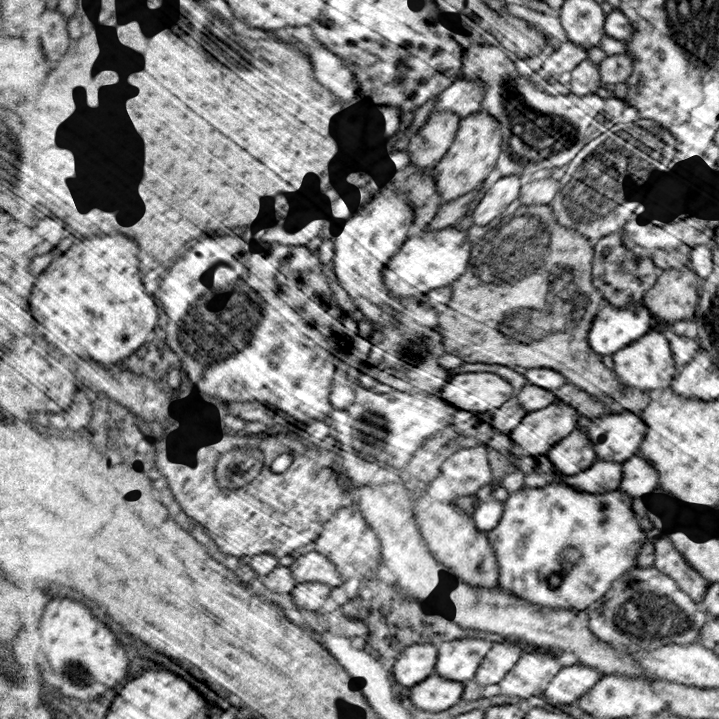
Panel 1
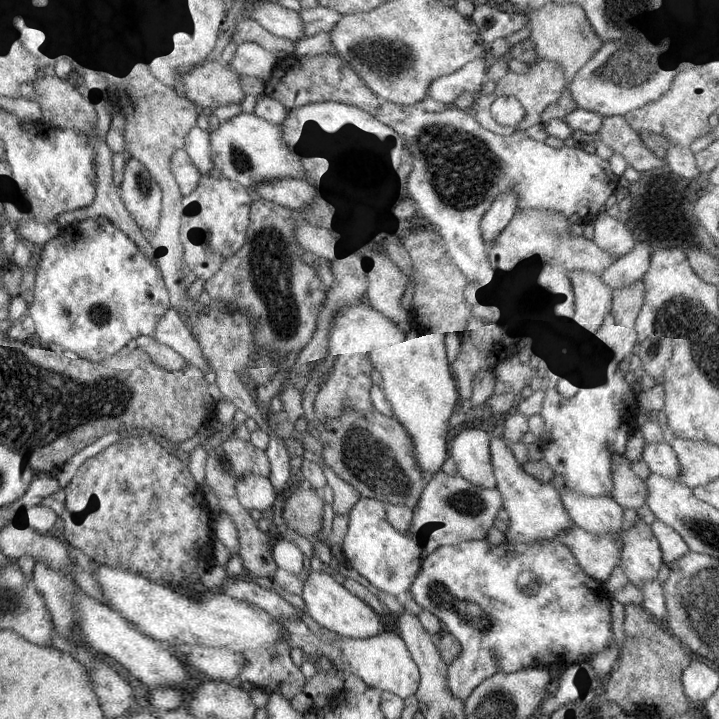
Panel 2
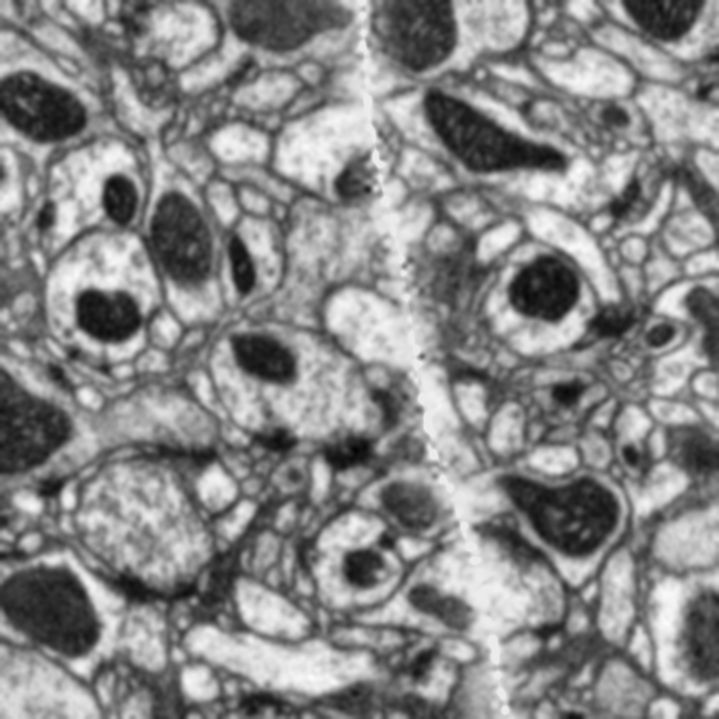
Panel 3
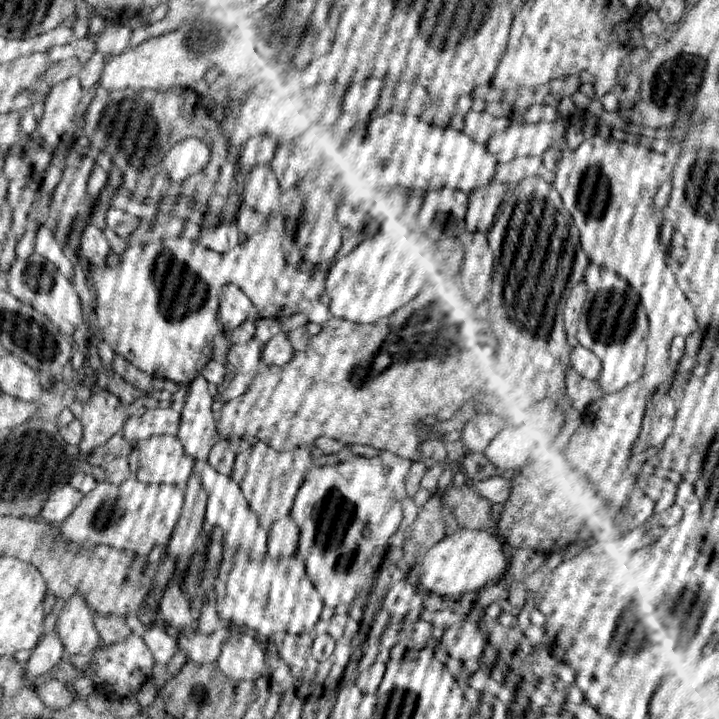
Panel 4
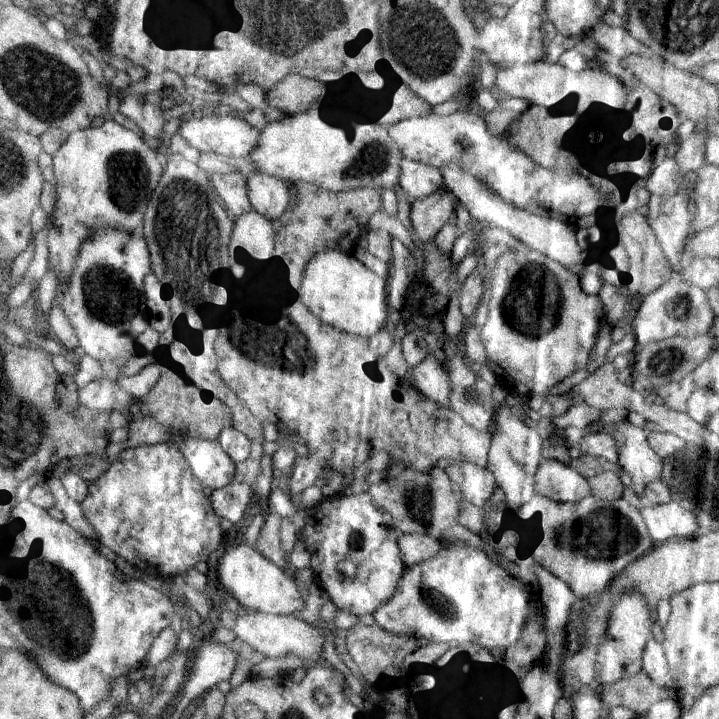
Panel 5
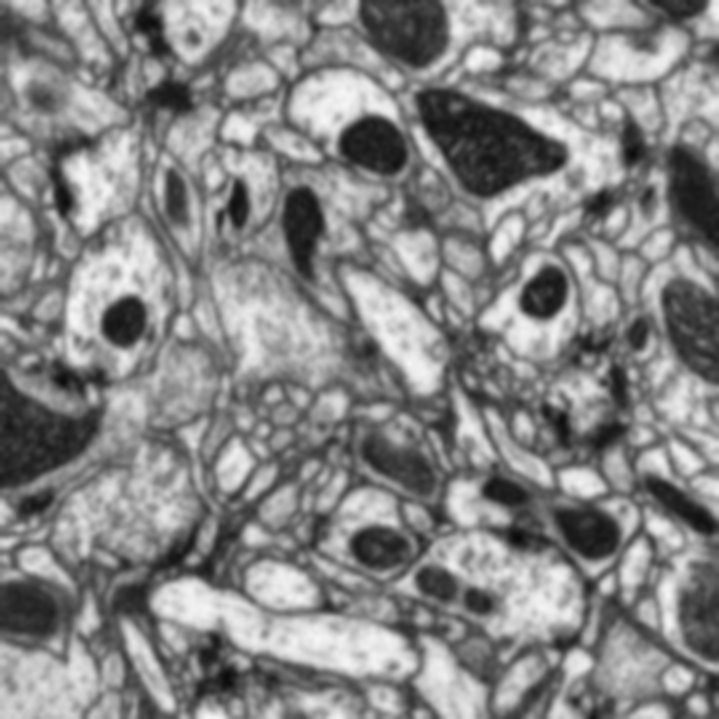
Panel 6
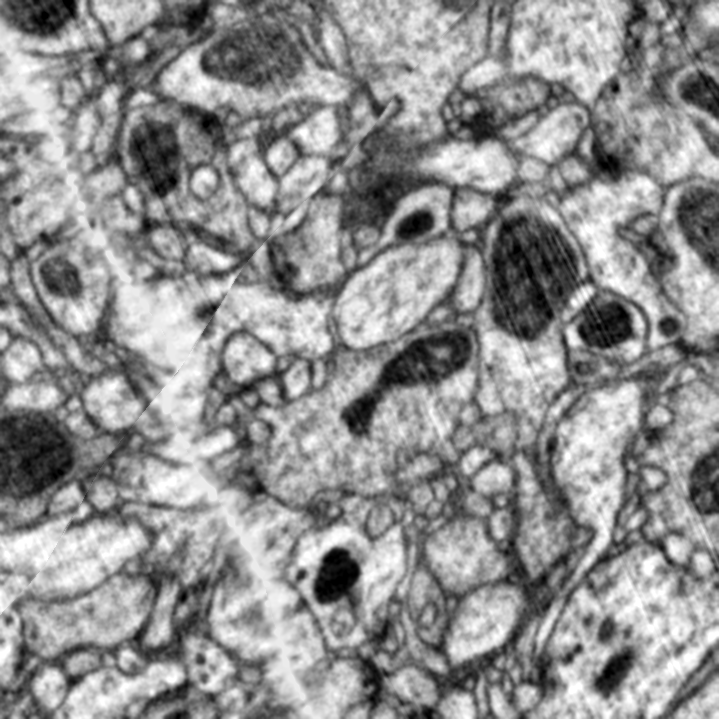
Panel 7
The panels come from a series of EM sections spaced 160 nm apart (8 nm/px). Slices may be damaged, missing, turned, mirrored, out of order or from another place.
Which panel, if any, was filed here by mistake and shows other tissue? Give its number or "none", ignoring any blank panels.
1

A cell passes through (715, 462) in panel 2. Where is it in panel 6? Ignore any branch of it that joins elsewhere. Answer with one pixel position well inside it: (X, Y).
(687, 462)

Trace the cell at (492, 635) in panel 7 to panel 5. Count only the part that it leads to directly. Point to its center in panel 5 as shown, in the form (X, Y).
(256, 583)

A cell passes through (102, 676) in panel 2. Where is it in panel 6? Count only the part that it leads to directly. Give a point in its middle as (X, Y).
(115, 668)

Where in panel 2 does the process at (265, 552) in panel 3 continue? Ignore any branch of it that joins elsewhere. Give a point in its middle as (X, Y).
(303, 516)

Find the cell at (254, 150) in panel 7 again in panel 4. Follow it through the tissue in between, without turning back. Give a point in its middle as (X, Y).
(258, 188)

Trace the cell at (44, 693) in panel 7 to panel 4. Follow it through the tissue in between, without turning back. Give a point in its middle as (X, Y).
(75, 628)

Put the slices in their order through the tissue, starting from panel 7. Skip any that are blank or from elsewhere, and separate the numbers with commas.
7, 4, 5, 3, 6, 2

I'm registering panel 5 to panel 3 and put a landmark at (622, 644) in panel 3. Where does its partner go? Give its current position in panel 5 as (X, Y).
(629, 642)

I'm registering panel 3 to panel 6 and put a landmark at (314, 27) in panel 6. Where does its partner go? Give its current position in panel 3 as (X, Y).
(310, 59)

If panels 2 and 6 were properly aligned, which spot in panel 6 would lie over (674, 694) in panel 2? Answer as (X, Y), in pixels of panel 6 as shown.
(653, 685)

